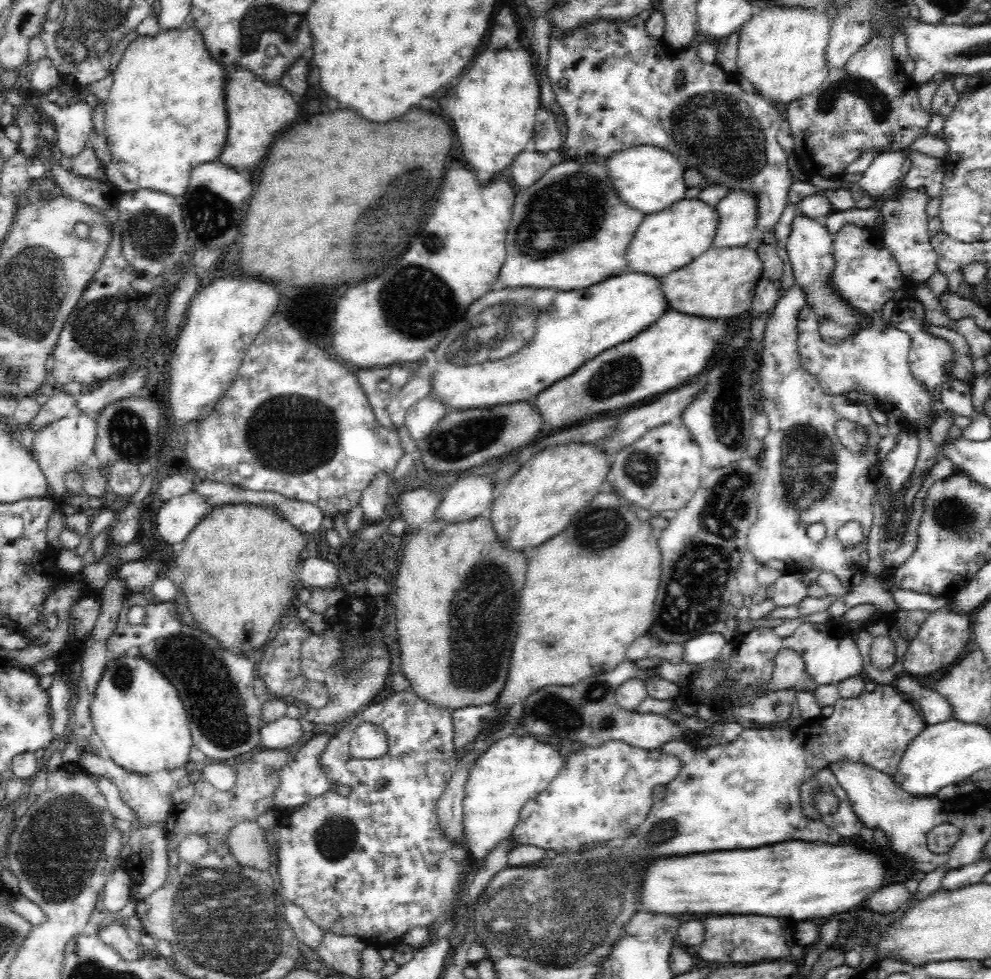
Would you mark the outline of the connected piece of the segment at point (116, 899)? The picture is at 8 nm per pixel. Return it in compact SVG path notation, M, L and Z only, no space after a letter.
M118 866L112 874L108 876L105 887L102 890L102 902L109 912L120 912L128 902L133 900L132 879L128 876L128 871L122 866Z

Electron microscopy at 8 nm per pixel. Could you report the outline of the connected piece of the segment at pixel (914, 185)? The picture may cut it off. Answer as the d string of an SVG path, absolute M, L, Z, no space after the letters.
M913 149L910 152L903 188L917 190L924 187L928 198L940 195L944 188L944 176L946 176L943 161L930 158L918 150Z

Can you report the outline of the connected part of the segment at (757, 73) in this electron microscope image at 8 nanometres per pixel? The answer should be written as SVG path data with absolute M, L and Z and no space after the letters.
M774 6L764 8L762 12L755 12L748 19L739 33L739 45L737 50L738 75L744 76L759 91L760 97L768 99L772 103L790 103L816 92L827 80L831 67L826 62L826 50L830 40L830 30L833 18L827 11L816 11L804 7Z

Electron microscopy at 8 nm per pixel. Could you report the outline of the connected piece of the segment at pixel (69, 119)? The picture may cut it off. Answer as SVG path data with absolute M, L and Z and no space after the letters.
M44 95L36 96L36 100L37 111L54 119L58 152L71 161L83 154L93 133L92 111L84 105L84 100L76 98L65 108L57 108Z

